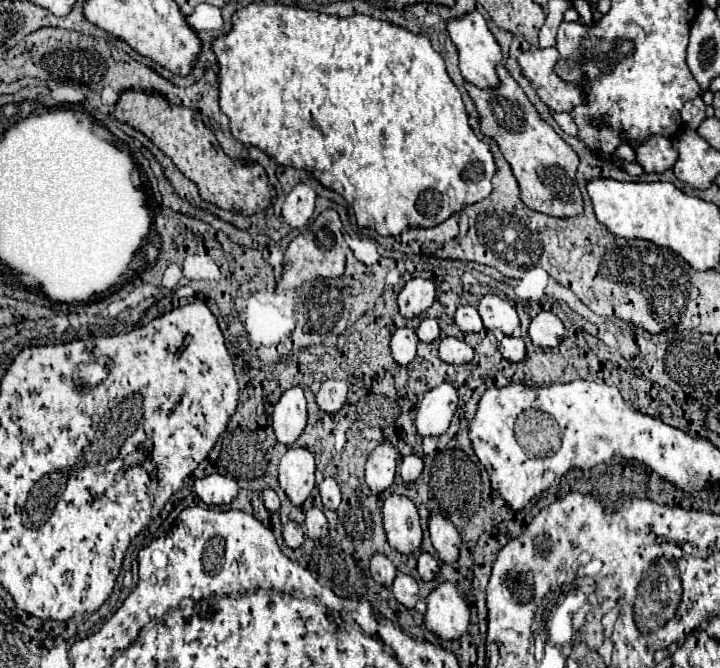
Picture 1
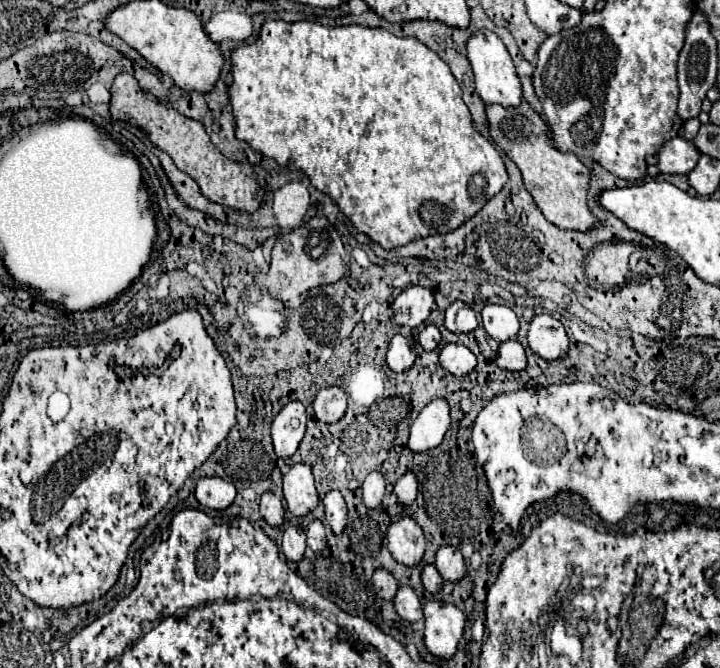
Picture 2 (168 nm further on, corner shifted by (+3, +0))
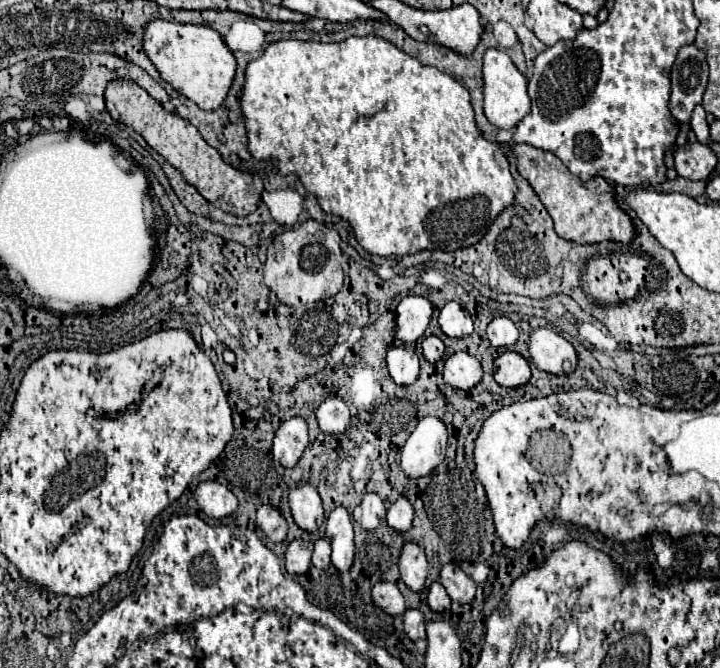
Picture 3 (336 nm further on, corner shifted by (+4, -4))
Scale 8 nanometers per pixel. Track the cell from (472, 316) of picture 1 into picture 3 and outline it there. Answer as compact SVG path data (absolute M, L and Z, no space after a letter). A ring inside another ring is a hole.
M450 301L440 309L438 323L448 337L468 337L474 329L470 313L456 301Z

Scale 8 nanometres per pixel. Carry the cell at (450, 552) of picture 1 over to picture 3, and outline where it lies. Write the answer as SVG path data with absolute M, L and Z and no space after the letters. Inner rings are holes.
M452 563L444 565L442 573L440 573L440 583L448 591L450 599L460 605L470 603L474 599L476 583L458 565L452 565Z

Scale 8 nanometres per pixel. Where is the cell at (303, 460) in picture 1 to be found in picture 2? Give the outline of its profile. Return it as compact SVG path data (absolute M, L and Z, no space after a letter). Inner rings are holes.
M293 463L289 467L289 471L283 475L283 495L289 511L295 517L307 515L317 505L317 491L309 465Z

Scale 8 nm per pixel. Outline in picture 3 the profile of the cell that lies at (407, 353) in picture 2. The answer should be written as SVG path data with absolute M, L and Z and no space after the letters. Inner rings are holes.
M392 347L386 353L386 363L388 363L388 371L394 379L394 383L398 385L410 385L418 379L418 355L414 353L414 349L408 347Z

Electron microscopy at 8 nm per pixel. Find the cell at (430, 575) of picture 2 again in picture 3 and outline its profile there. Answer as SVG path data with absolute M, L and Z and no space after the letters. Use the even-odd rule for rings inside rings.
M438 581L432 583L430 589L428 589L428 605L436 613L444 613L444 611L450 609L450 597L448 597L446 589Z

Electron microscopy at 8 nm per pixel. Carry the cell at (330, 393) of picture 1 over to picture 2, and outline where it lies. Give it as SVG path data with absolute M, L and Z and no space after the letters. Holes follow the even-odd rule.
M325 387L317 393L315 401L315 417L323 423L335 423L343 417L347 407L347 393L341 387Z

